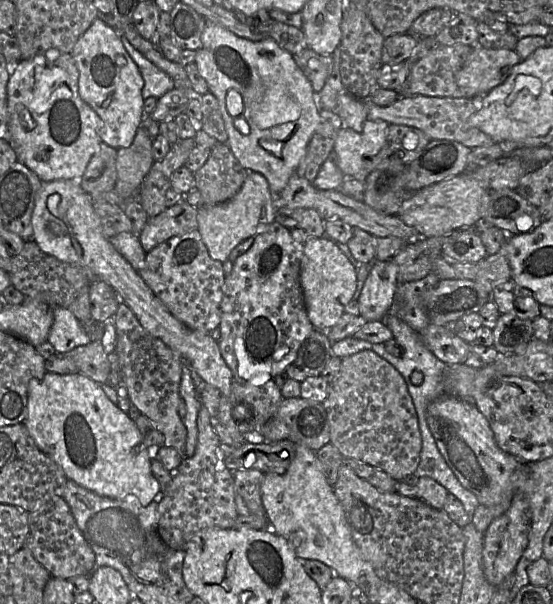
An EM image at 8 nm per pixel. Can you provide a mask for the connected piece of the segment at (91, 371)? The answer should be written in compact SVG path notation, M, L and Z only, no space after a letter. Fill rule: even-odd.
M100 341L77 346L64 354L73 360L79 373L99 384L109 384L111 363Z

